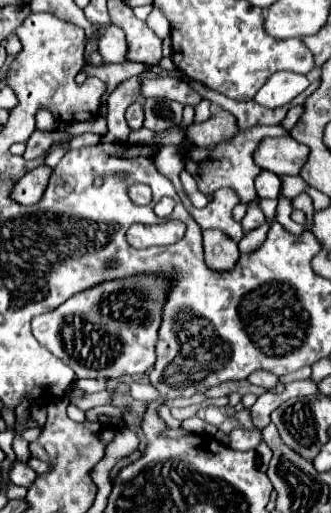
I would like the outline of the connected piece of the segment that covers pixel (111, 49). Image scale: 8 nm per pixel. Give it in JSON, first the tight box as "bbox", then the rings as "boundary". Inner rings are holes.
{"bbox":[99,25,127,63],"boundary":[[[109,25],[99,41],[99,55],[103,57],[105,63],[125,63],[127,59],[127,41],[125,41],[125,33],[115,27]]]}

